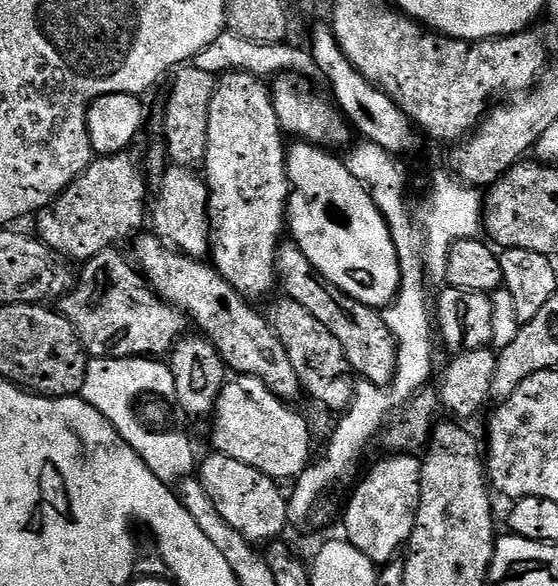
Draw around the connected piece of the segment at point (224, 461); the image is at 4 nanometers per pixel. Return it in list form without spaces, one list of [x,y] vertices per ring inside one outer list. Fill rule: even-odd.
[[[210,453],[206,460],[201,460],[197,468],[196,477],[204,485],[208,497],[212,497],[212,505],[216,505],[216,513],[249,539],[255,545],[274,541],[285,527],[288,527],[286,518],[287,496],[282,495],[279,484],[272,477],[260,473],[260,469],[252,469],[252,465],[244,465],[244,461],[236,461],[236,457]]]

